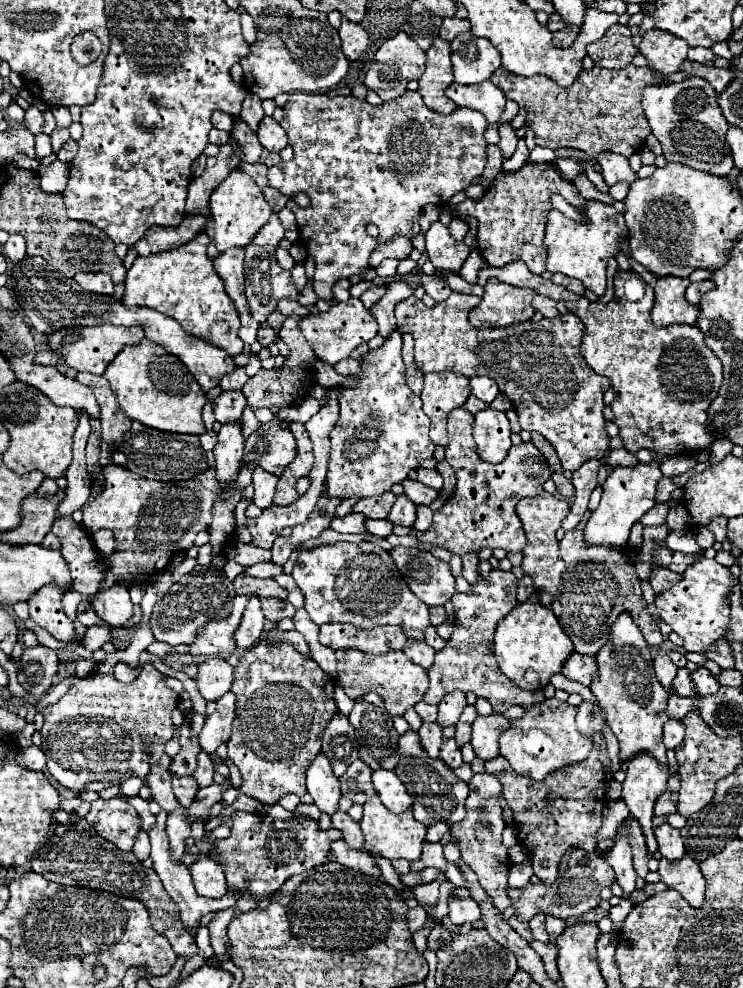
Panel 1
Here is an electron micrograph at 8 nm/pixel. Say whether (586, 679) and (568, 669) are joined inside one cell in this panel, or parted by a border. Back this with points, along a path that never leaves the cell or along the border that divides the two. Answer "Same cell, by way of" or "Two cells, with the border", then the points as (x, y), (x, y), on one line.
Same cell, by way of (577, 675)

